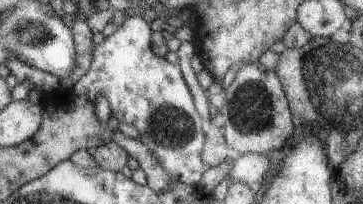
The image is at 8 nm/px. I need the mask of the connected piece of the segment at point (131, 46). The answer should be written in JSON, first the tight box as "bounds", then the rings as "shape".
{"bounds":[71,16,204,185],"shape":[[[140,16],[129,17],[110,36],[104,37],[100,44],[92,48],[90,66],[73,84],[71,94],[84,96],[94,101],[96,96],[104,96],[108,100],[111,116],[120,124],[130,124],[138,131],[138,139],[148,146],[148,150],[159,159],[163,170],[185,185],[196,184],[202,177],[200,164],[200,148],[204,142],[202,134],[202,120],[194,108],[192,95],[177,64],[168,64],[163,57],[155,54],[151,49],[150,27]]]}

